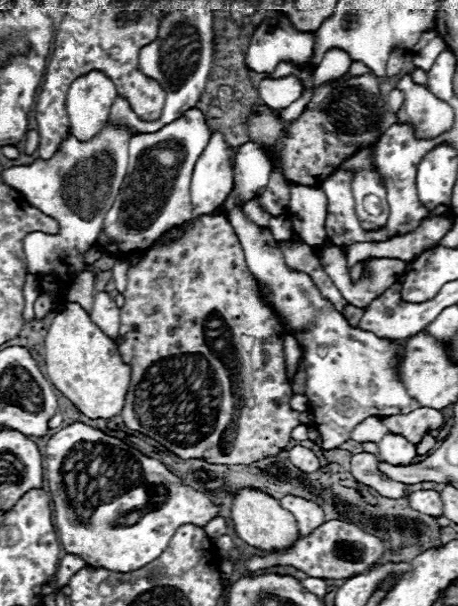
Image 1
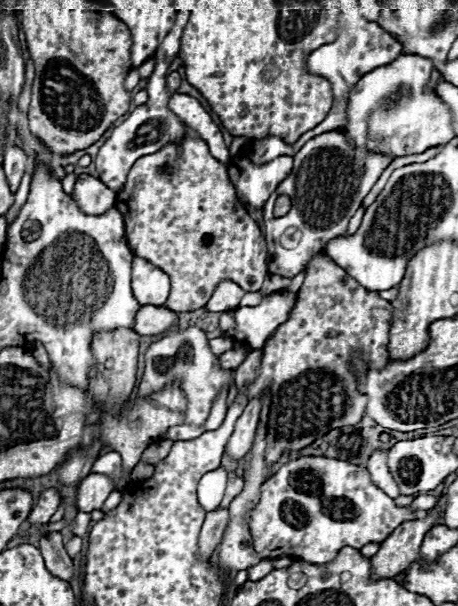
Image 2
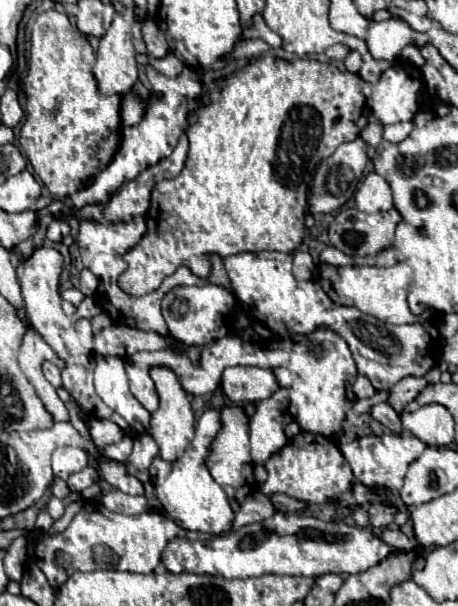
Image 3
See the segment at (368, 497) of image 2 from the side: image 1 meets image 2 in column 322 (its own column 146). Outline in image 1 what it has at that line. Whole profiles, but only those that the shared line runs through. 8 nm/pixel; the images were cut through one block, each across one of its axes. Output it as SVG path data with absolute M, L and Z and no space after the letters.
M82 422L62 428L48 440L46 474L54 502L55 530L62 548L68 554L80 556L88 564L104 566L116 572L132 572L158 558L166 550L176 528L184 524L204 528L212 518L218 516L218 506L214 506L206 493L182 484L182 480L174 476L162 462L148 458L122 440Z

